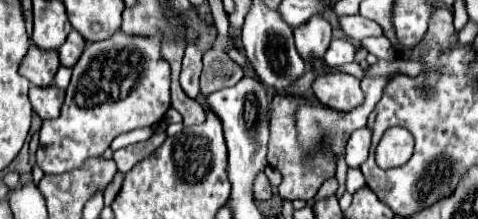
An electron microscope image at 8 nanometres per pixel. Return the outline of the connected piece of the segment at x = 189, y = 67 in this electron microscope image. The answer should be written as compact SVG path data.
M189 35L189 43L183 57L183 69L181 69L181 87L189 97L199 97L199 75L201 75L201 57L203 53L195 47L193 37Z

